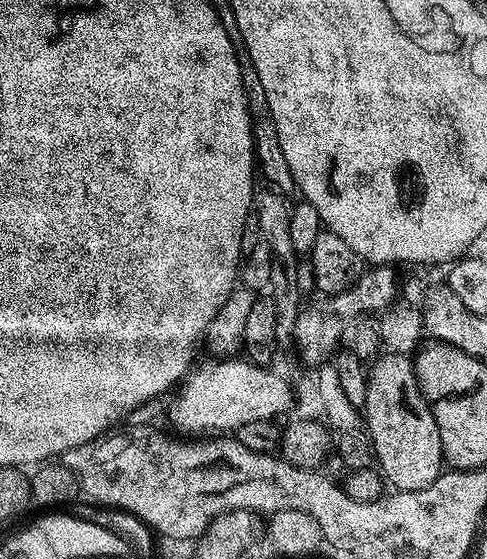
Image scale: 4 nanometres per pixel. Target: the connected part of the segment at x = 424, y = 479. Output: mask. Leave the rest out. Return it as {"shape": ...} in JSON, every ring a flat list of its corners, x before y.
{"shape":[[381,353,373,360,365,380,367,397,363,427,373,444,376,466,384,482,388,486,390,483,390,488,399,491,427,489,443,470,439,429,435,425,432,406,426,403,417,386,417,373,408,354]]}

